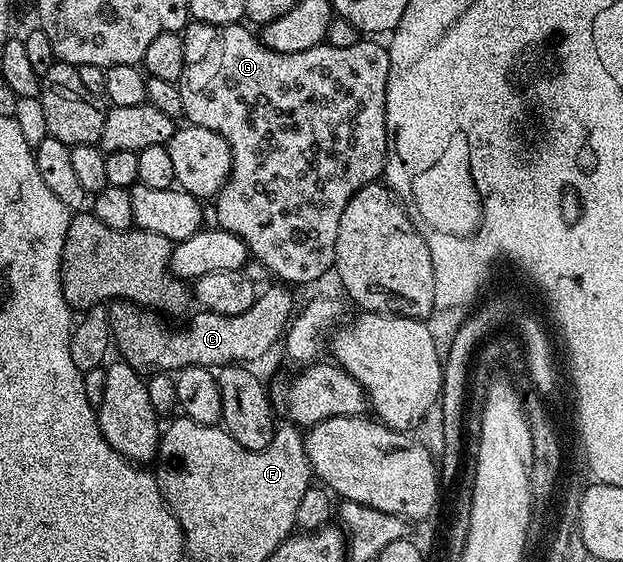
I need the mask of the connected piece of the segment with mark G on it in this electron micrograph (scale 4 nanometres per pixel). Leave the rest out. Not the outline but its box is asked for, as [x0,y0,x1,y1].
[178,21,390,287]

